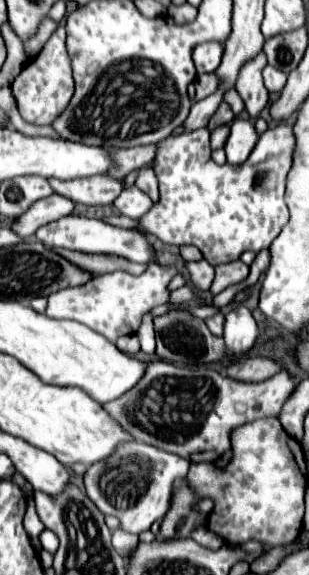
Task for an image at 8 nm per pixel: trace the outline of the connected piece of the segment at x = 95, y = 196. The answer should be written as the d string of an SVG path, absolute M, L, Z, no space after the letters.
M84 177L80 181L48 181L54 193L82 205L110 205L122 191L122 181L110 177Z

